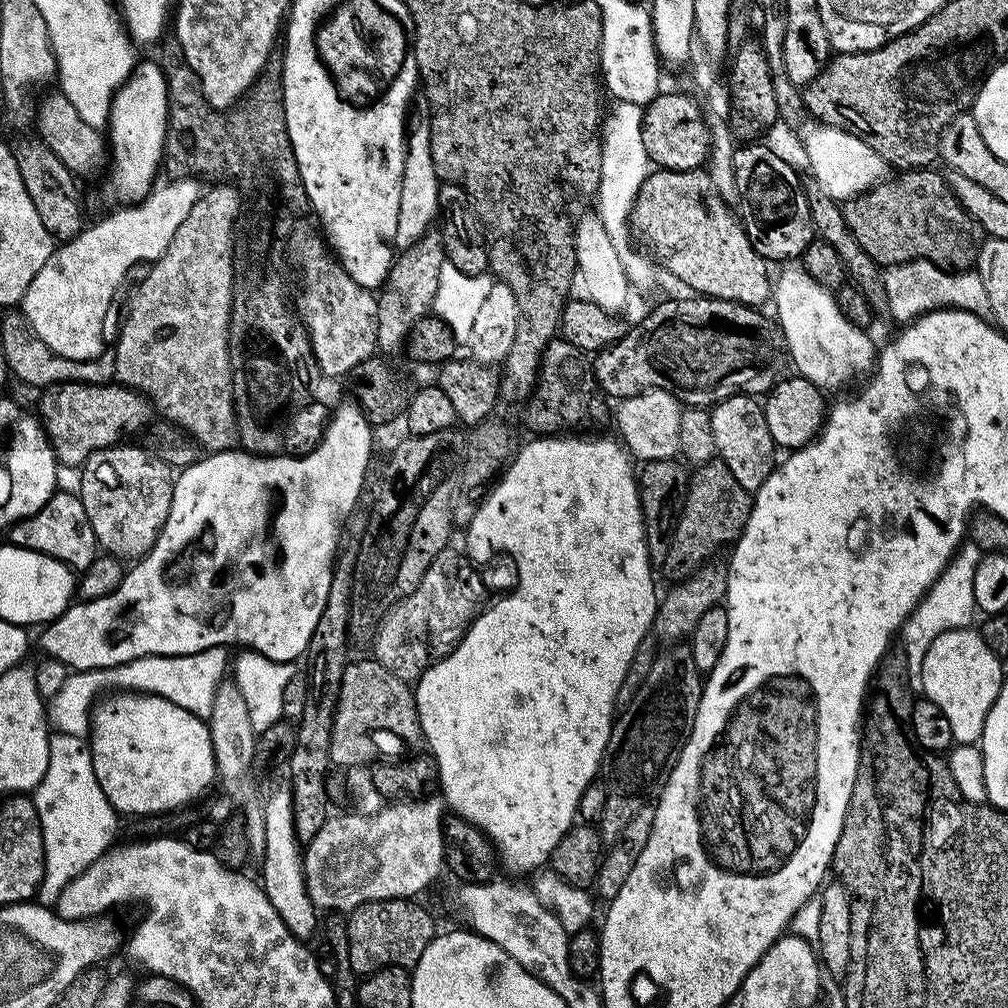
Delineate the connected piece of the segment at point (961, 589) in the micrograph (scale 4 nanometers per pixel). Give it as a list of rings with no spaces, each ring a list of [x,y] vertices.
[[[965,542],[960,545],[955,556],[948,561],[948,565],[942,570],[942,574],[928,588],[928,592],[918,602],[918,606],[908,615],[908,621],[898,633],[898,640],[901,640],[902,651],[908,659],[908,684],[913,693],[923,693],[922,686],[922,658],[926,658],[926,650],[930,650],[930,642],[934,642],[934,638],[938,638],[938,634],[946,634],[950,630],[958,630],[959,628],[969,627],[973,623],[972,615],[977,615],[978,609],[974,602],[974,570],[978,570],[978,562],[981,558],[981,550],[977,544]]]

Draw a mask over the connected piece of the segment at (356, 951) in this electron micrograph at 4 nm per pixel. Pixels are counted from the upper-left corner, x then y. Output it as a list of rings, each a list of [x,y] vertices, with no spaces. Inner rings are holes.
[[[415,899],[406,900],[371,900],[347,913],[349,960],[357,977],[363,978],[379,968],[416,967],[422,950],[430,946],[432,937],[437,935],[438,927],[432,916],[416,904]]]

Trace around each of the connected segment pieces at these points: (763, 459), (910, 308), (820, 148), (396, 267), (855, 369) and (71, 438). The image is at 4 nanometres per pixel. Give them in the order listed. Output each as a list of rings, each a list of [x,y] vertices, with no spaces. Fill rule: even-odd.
[[[731,396],[721,404],[715,405],[711,414],[710,426],[714,426],[716,456],[724,461],[730,474],[734,474],[742,490],[756,493],[762,482],[770,478],[778,463],[778,449],[770,438],[770,430],[766,427],[763,403],[755,396]]]
[[[918,259],[889,265],[882,279],[886,306],[889,306],[891,314],[900,322],[908,322],[942,308],[960,308],[985,318],[992,313],[990,296],[979,273],[974,270],[949,270],[929,260]]]
[[[804,122],[799,125],[798,131],[800,140],[804,143],[804,156],[808,159],[808,168],[816,179],[813,181],[833,200],[851,200],[859,192],[866,192],[877,184],[868,180],[868,172],[872,172],[872,176],[880,172],[880,164],[876,164],[876,151],[862,138],[841,128],[819,122]],[[868,156],[872,156],[872,160],[868,160]]]
[[[429,230],[414,246],[403,249],[393,259],[392,268],[376,296],[378,334],[376,347],[384,358],[405,351],[410,330],[423,316],[433,311],[432,303],[440,292],[440,267],[445,267],[444,238],[439,231]]]
[[[788,266],[774,280],[775,319],[786,338],[788,358],[799,375],[805,376],[822,390],[836,388],[863,372],[871,373],[878,355],[877,345],[872,345],[865,329],[846,318],[838,306],[835,295],[823,288],[801,266]]]
[[[71,380],[65,384],[49,384],[39,393],[39,396],[40,412],[38,411],[38,419],[40,427],[48,435],[48,444],[54,450],[57,461],[63,467],[65,464],[66,467],[73,468],[73,470],[79,469],[84,461],[90,458],[90,454],[94,454],[103,448],[117,447],[125,437],[134,434],[136,436],[144,432],[154,416],[154,409],[144,393],[135,392],[133,388],[125,388],[119,382],[79,384],[77,380]]]

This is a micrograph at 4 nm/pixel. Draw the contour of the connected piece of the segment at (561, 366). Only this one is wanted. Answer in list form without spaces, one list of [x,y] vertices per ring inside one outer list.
[[[557,338],[548,343],[542,354],[536,388],[522,409],[522,417],[525,426],[537,437],[554,436],[565,430],[592,430],[595,424],[606,423],[608,404],[609,397],[601,392],[593,361],[584,349]]]

